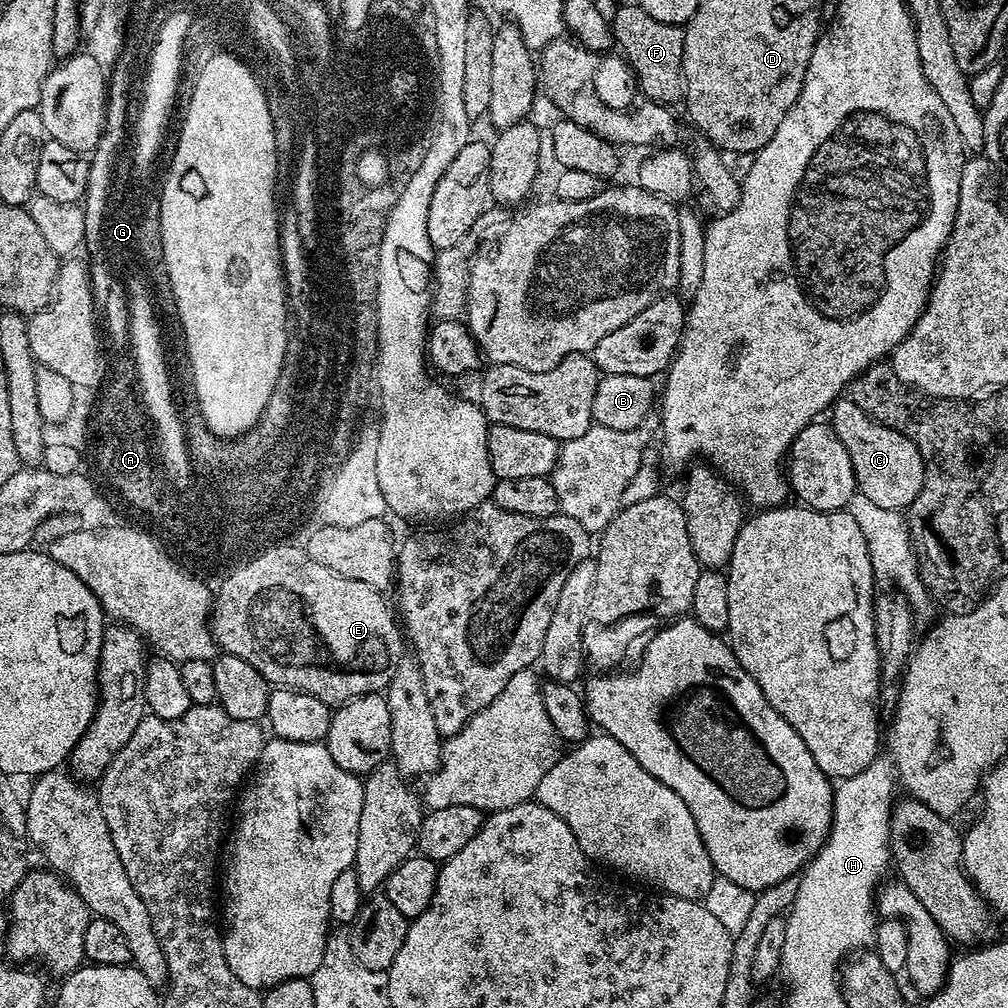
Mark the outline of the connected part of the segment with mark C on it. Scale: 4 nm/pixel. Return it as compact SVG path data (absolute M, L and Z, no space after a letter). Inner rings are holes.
M850 398L837 399L832 405L830 423L850 454L859 495L870 498L870 502L882 506L882 510L900 512L909 508L914 498L918 498L918 490L922 490L924 481L924 459L918 446L914 446L906 434L870 418L866 410Z

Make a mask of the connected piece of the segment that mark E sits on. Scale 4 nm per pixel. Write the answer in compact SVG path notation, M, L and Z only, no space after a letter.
M280 544L277 548L274 547L265 547L251 558L237 563L232 569L237 568L221 582L220 589L218 587L215 589L210 627L217 645L227 655L242 658L242 662L250 662L254 666L254 670L258 670L264 675L264 679L268 681L269 685L294 688L298 692L305 692L326 702L329 706L339 706L347 700L353 700L371 692L383 693L390 680L394 678L398 662L406 654L406 640L394 612L394 617L392 617L387 602L380 597L383 596L381 589L366 586L366 582L354 582L354 578L342 578L342 574L334 574L334 570L322 566L322 562L314 562L314 558L310 558L303 547L295 548L292 544Z

